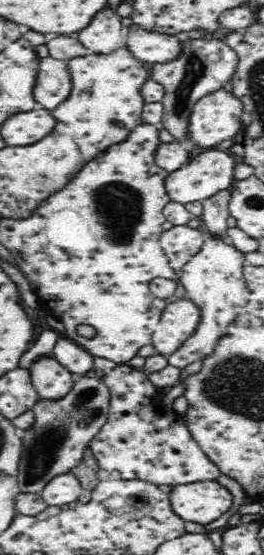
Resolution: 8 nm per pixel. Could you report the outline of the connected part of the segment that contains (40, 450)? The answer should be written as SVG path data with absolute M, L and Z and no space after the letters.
M77 377L72 389L60 400L39 397L31 408L34 423L21 431L22 448L17 481L24 493L40 493L48 480L71 471L83 458L90 441L106 423L109 412L110 392L99 377Z

